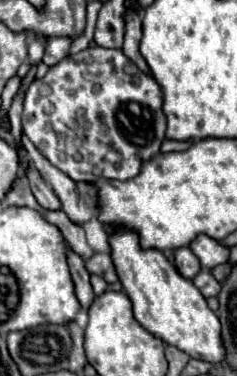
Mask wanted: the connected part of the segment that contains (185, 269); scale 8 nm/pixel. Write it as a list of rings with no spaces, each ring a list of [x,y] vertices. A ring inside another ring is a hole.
[[[182,247],[174,253],[174,265],[176,265],[178,273],[186,279],[194,279],[198,275],[198,271],[202,269],[200,261],[196,259],[196,255],[188,247]]]

